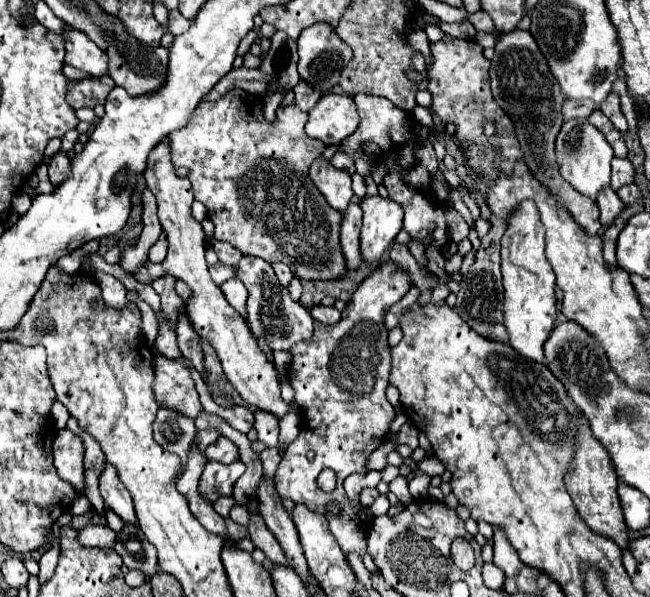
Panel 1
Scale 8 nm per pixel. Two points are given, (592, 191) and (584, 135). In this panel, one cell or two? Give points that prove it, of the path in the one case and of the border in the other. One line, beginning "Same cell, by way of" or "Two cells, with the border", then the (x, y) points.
Same cell, by way of (592, 187)

